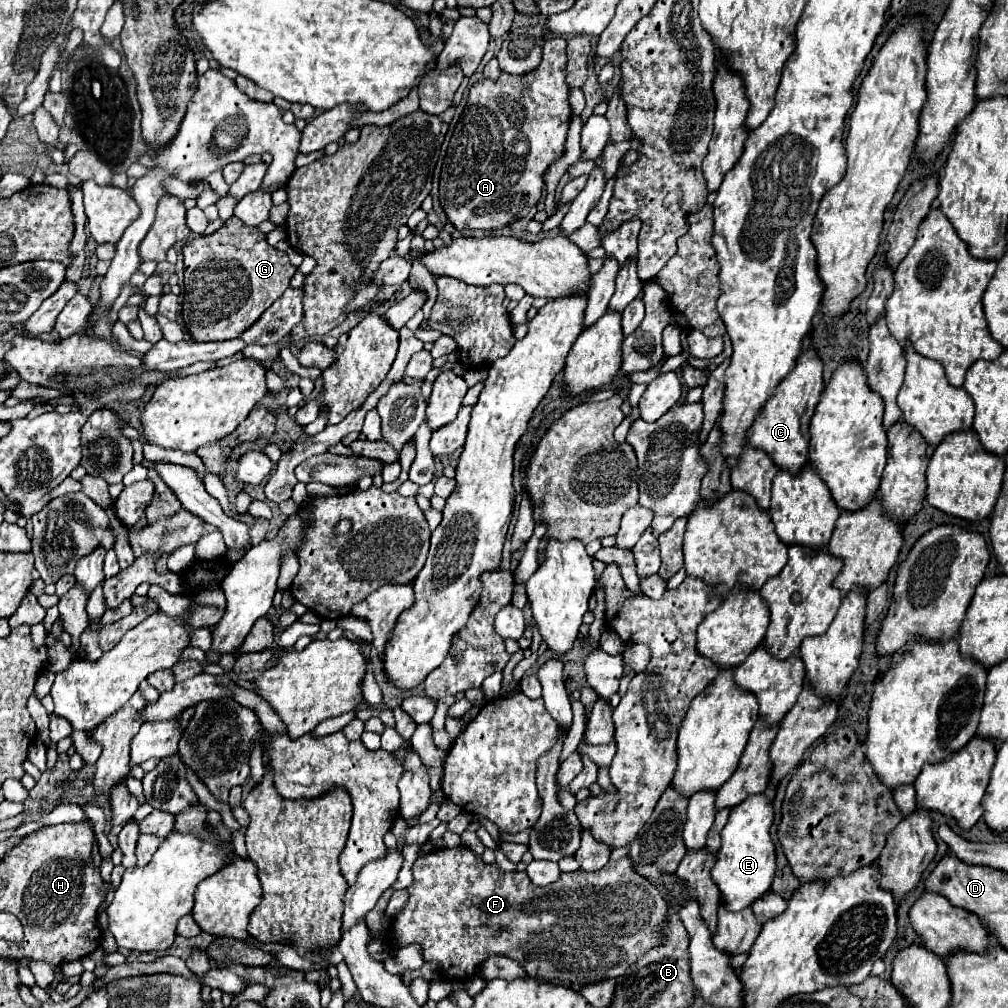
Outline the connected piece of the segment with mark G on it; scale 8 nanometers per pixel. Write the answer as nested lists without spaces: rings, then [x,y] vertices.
[[[231,217],[213,235],[191,239],[183,245],[185,257],[185,287],[183,287],[183,319],[195,341],[225,341],[239,337],[259,315],[273,305],[289,287],[297,267],[287,259],[285,251],[279,251],[267,243],[265,233],[257,227],[249,227],[243,221]]]

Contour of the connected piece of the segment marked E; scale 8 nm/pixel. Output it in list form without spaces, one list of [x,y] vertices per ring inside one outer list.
[[[753,795],[731,809],[729,821],[721,831],[721,849],[711,875],[721,891],[721,901],[729,911],[741,911],[771,889],[775,875],[775,843],[771,839],[773,805],[765,795]]]

